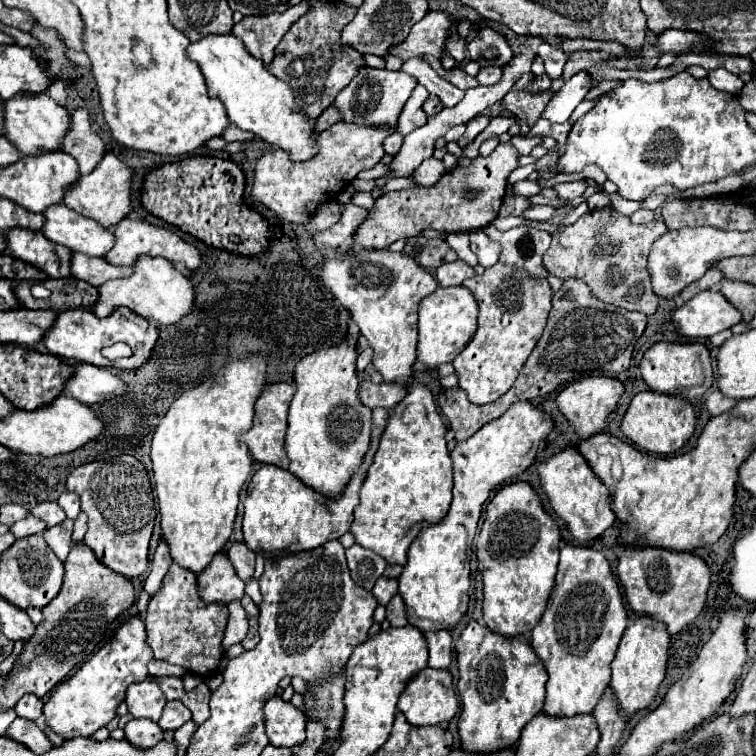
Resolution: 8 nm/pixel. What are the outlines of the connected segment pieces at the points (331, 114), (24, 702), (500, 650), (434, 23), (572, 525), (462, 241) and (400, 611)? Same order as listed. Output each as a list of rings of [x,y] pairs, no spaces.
[[[328,107],[328,109],[316,119],[316,123],[314,123],[314,135],[322,133],[324,129],[332,127],[332,125],[338,123],[338,121],[340,121],[340,113],[336,113],[336,107]]]
[[[24,695],[18,703],[16,703],[16,707],[14,707],[14,711],[18,713],[18,717],[22,717],[22,719],[30,719],[30,721],[36,721],[40,715],[42,715],[42,699],[40,697],[36,697],[36,695]]]
[[[470,621],[464,631],[460,633],[460,639],[456,641],[456,661],[458,661],[458,693],[462,699],[462,713],[458,719],[458,729],[462,737],[462,747],[466,751],[476,753],[488,753],[506,749],[518,743],[522,727],[542,711],[544,705],[544,685],[548,679],[548,673],[544,665],[540,665],[540,659],[532,645],[522,637],[504,637],[498,633],[492,633],[484,623]]]
[[[428,11],[424,15],[424,19],[414,23],[410,35],[402,43],[392,45],[388,53],[396,55],[400,59],[420,57],[424,53],[440,57],[440,53],[444,51],[444,41],[448,37],[448,27],[454,21],[456,19],[448,17],[442,11]]]
[[[566,447],[560,453],[546,459],[544,463],[540,463],[538,475],[546,495],[550,497],[552,509],[566,521],[576,541],[588,541],[600,537],[606,531],[606,527],[610,527],[616,521],[616,515],[610,507],[610,493],[606,485],[592,471],[588,461],[576,447]]]
[[[462,231],[462,233],[446,233],[446,243],[450,243],[454,247],[454,251],[458,253],[458,257],[462,261],[466,261],[468,265],[478,265],[478,259],[476,255],[472,253],[470,245],[468,245],[468,233]]]
[[[398,593],[390,599],[390,603],[386,605],[386,611],[388,611],[388,621],[394,627],[408,625],[408,621],[406,621],[406,605],[404,605],[404,599]]]

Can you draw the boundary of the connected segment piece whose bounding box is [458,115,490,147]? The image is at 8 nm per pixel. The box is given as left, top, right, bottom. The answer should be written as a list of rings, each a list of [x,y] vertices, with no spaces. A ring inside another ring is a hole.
[[[478,115],[478,117],[474,117],[472,121],[468,121],[468,129],[466,129],[466,133],[460,137],[458,145],[460,145],[460,147],[466,147],[468,143],[472,143],[474,137],[484,131],[484,127],[488,125],[488,119],[490,119],[488,115]]]

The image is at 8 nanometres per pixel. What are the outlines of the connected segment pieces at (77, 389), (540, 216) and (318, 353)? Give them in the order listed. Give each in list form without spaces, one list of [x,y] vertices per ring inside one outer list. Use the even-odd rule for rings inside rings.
[[[76,363],[74,373],[64,383],[64,393],[82,403],[100,403],[114,395],[122,395],[126,385],[120,377],[112,375],[106,367],[94,367],[90,363]]]
[[[532,205],[522,213],[522,217],[530,221],[546,221],[552,217],[552,213],[554,213],[554,207],[550,205]]]
[[[344,337],[340,343],[316,349],[302,357],[296,363],[294,385],[296,393],[290,403],[288,413],[288,433],[286,433],[286,453],[290,457],[290,471],[302,479],[308,487],[332,497],[344,489],[344,483],[352,477],[352,471],[360,465],[364,451],[368,451],[370,443],[370,409],[364,407],[358,399],[358,375],[356,375],[356,349],[350,345],[350,337]]]

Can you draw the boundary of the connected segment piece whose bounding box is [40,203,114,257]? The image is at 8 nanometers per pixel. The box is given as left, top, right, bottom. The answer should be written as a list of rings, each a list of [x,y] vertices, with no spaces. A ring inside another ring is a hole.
[[[50,205],[44,211],[44,227],[40,229],[44,237],[52,243],[64,245],[70,251],[78,251],[92,257],[102,257],[112,249],[112,233],[94,219],[82,217],[66,205]]]

